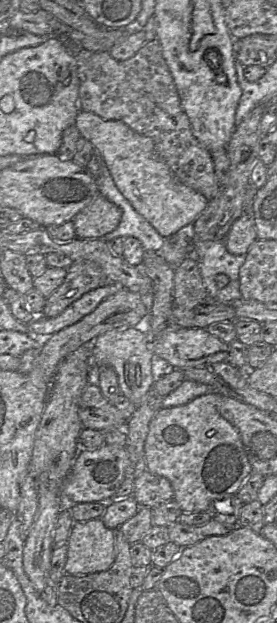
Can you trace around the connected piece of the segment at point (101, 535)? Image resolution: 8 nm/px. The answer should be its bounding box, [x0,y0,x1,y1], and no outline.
[65,518,115,576]

